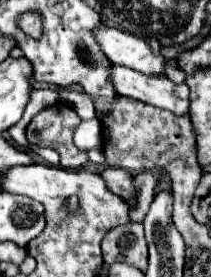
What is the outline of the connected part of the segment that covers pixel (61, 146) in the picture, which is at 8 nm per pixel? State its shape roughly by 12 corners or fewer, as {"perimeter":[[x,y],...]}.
{"perimeter":[[59,101],[31,119],[27,139],[53,147],[75,169],[87,153],[73,143],[79,115]]}

